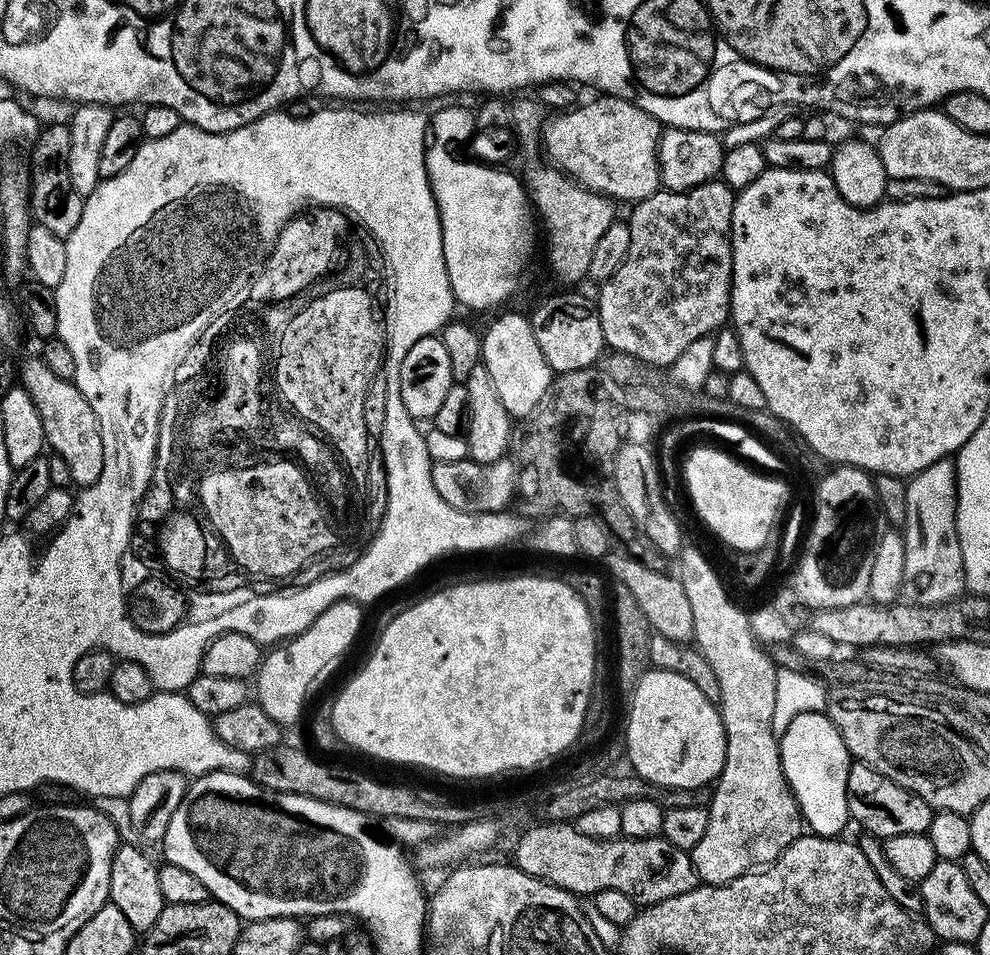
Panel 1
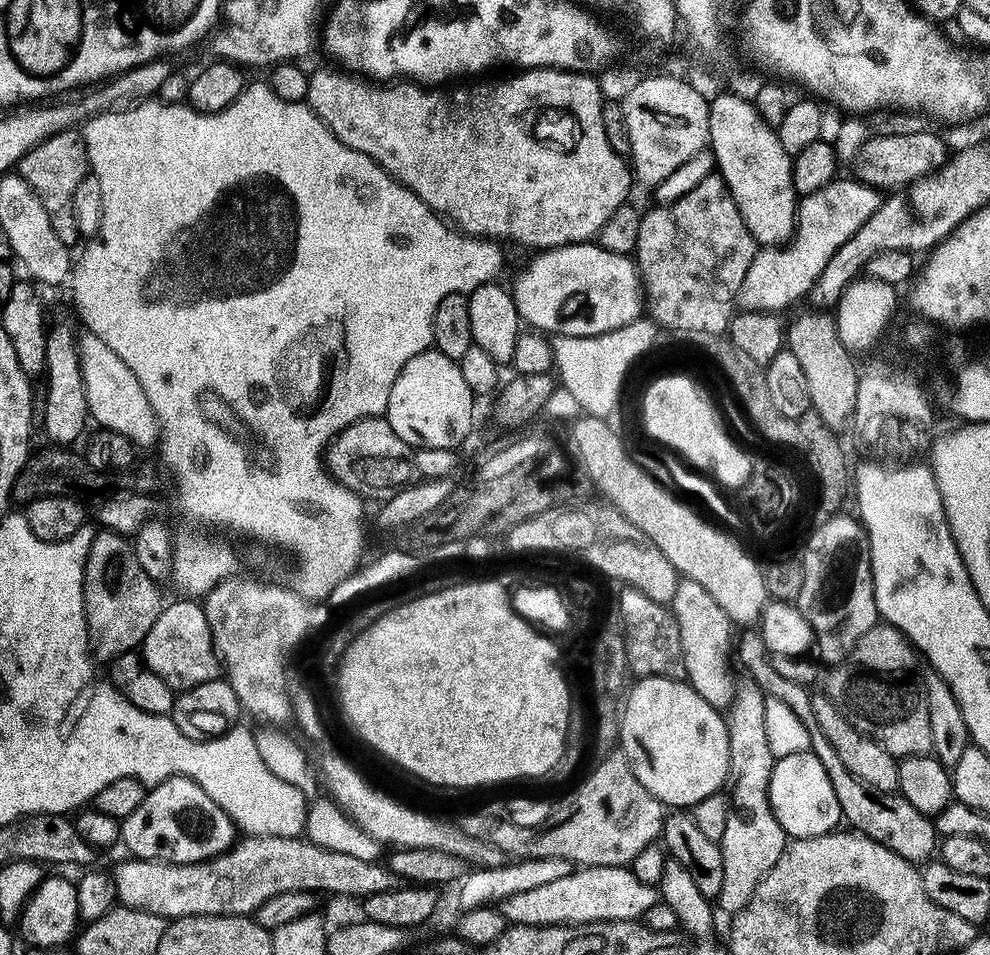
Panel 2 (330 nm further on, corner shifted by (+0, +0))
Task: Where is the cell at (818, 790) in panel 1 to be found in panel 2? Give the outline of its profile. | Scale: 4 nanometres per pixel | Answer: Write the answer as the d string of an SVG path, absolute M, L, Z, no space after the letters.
M810 750L781 756L772 767L770 790L771 808L785 833L793 839L824 836L841 823L841 808L829 775Z

